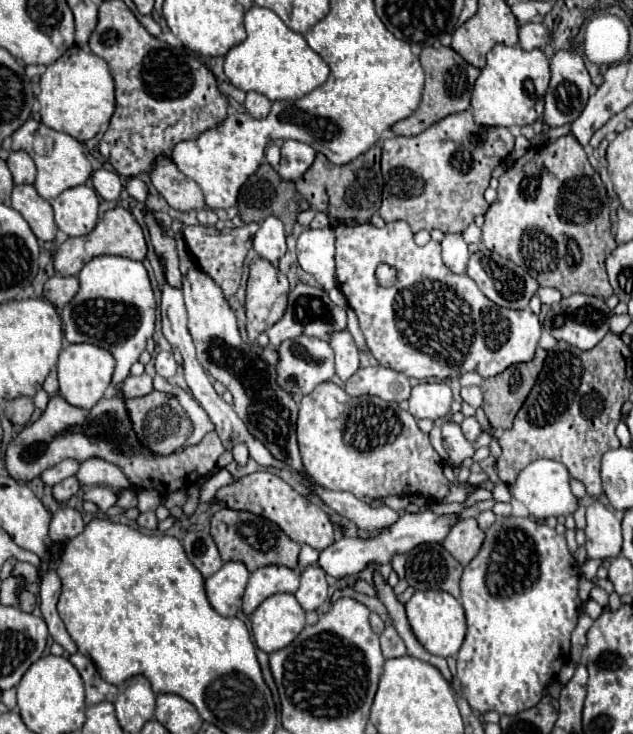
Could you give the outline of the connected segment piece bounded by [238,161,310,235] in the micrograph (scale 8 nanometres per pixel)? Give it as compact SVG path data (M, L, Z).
M266 161L258 167L258 171L256 171L254 175L248 177L248 181L242 185L240 195L238 195L238 211L240 211L240 219L242 219L244 223L252 223L252 221L262 223L266 217L274 215L274 217L278 217L278 219L284 223L286 235L292 233L292 225L296 223L298 213L302 213L302 211L306 211L306 209L310 209L310 205L308 205L308 201L296 191L294 183L292 183L292 181L284 181L284 179L272 169L272 165L266 163Z

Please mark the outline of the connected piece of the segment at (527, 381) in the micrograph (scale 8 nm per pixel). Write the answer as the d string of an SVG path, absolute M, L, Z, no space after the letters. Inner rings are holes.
M538 349L536 357L528 363L512 365L496 377L484 379L484 413L494 429L510 429L518 409L526 401L536 377L544 365L546 351Z

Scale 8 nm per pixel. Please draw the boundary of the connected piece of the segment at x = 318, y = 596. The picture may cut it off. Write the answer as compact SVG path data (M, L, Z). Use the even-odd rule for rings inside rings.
M310 565L300 573L300 587L294 593L304 611L316 611L328 601L326 573L318 565Z

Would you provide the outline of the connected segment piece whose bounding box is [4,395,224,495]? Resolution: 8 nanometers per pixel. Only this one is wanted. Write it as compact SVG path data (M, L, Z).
M56 395L56 397L50 397L48 401L48 407L46 411L42 413L42 417L30 425L26 425L6 447L6 455L4 455L4 463L6 463L6 471L12 479L16 481L32 481L36 477L42 475L42 471L58 465L62 459L76 459L76 461L86 461L90 457L102 457L110 463L116 463L124 473L126 477L130 479L130 483L138 489L156 489L160 491L160 495L170 495L178 489L186 489L194 483L198 483L200 479L204 479L214 467L216 467L216 459L224 453L224 447L222 447L222 441L218 439L216 433L208 433L202 443L194 445L194 447L188 447L186 451L182 453L172 453L168 457L154 457L148 449L144 449L134 431L132 431L132 423L128 419L128 411L126 411L126 405L122 399L100 399L92 409L78 409L78 407L72 407L64 397Z

